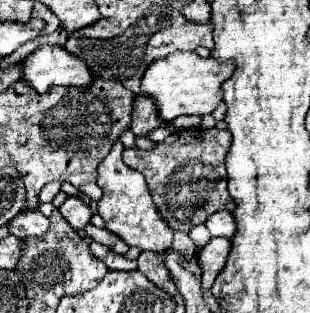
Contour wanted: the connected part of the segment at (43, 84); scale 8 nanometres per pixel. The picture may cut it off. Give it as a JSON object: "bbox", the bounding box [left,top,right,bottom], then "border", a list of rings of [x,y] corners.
{"bbox":[21,47,93,93],"border":[[[39,47],[23,61],[21,79],[37,93],[45,93],[55,85],[83,87],[93,83],[93,75],[83,61],[69,55],[63,47]]]}

